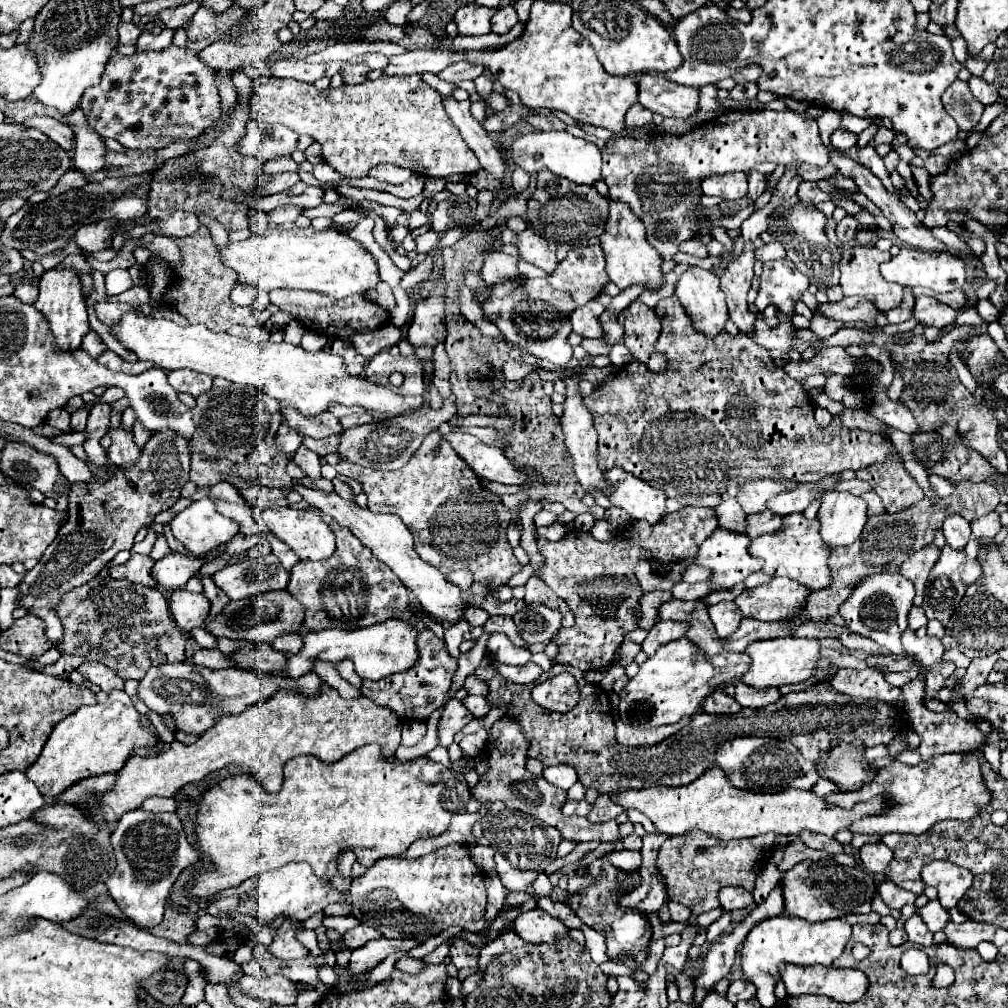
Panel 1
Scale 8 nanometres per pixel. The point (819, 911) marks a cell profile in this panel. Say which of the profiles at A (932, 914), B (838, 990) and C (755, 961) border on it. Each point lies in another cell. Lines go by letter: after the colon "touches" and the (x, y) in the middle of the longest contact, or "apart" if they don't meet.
A: apart
B: apart
C: touches (813, 922)

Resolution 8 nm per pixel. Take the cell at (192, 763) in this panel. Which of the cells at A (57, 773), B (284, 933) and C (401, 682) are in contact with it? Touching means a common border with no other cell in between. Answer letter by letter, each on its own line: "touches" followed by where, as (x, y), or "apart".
A: touches (123, 765)
B: apart
C: touches (383, 706)

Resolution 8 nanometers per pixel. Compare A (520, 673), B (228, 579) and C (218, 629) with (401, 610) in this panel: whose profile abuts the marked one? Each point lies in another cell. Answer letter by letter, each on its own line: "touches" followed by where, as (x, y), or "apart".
A: apart
B: touches (289, 581)
C: touches (301, 604)

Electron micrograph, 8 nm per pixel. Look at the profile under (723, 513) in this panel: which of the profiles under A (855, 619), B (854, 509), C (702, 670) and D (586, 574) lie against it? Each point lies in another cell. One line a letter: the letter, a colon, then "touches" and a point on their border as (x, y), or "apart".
A: apart
B: apart
C: apart
D: touches (716, 517)

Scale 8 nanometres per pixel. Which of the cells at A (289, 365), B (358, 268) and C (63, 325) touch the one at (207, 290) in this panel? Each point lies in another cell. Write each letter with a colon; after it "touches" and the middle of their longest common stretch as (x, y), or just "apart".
A: touches (209, 328)
B: touches (225, 264)
C: apart

